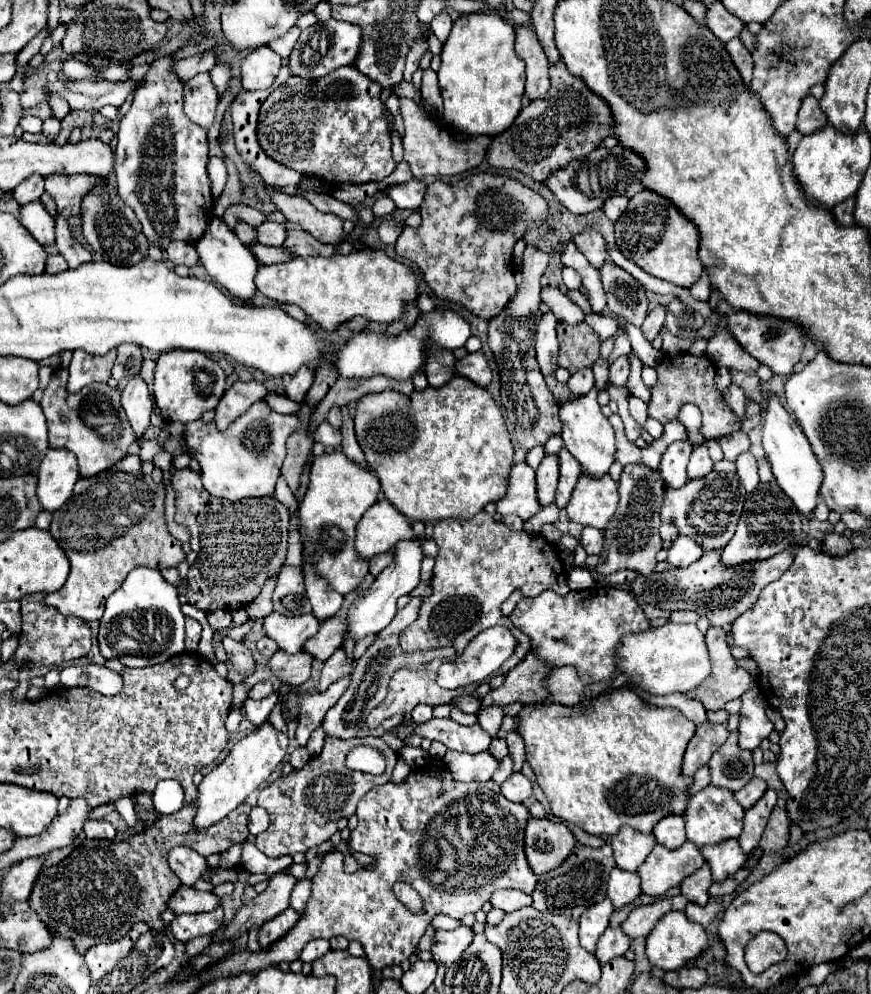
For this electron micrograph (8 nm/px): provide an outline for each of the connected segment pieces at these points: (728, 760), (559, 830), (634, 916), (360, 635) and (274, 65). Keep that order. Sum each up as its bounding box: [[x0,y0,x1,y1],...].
[[711,732,753,792],[525,818,577,874],[621,896,687,938],[345,536,423,642],[241,46,281,90]]

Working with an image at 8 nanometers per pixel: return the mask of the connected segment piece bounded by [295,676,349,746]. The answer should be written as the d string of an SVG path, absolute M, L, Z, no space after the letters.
M349 676L331 684L323 694L301 694L299 696L299 702L297 702L297 706L299 706L297 732L295 732L295 740L297 740L299 746L307 744L311 732L323 722L327 710L337 704L337 700L347 690L347 686L349 686Z

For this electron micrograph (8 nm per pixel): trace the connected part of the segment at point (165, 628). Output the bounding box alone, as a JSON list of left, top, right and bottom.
[99,568,185,668]

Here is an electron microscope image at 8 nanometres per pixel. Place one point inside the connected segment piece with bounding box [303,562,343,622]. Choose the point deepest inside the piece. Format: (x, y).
(325, 603)

